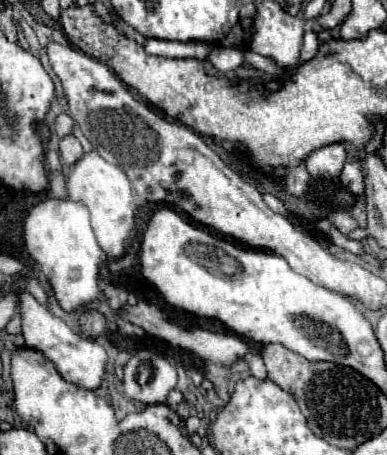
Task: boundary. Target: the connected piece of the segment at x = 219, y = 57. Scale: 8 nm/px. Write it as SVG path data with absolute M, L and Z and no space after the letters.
M215 47L209 53L209 61L213 63L213 67L217 67L221 73L233 71L243 63L245 51L237 49L237 47Z

